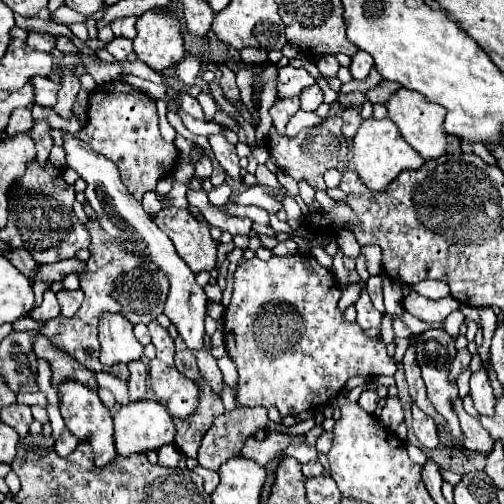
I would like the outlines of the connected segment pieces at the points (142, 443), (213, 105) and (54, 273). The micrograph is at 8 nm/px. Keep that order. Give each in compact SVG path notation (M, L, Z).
M143 399L121 407L113 417L113 421L115 421L115 449L123 457L151 451L151 449L155 451L161 445L173 443L173 437L175 437L175 425L171 415L163 405L159 405L159 401L153 401L153 399Z
M201 92L197 96L197 100L199 101L199 104L201 105L206 118L213 120L215 114L219 110L219 106L214 100L214 98L204 92Z
M75 257L67 259L67 261L57 261L57 263L51 263L51 265L39 265L33 281L47 281L47 283L63 281L69 273L81 275L83 269L85 269L85 261L77 261Z

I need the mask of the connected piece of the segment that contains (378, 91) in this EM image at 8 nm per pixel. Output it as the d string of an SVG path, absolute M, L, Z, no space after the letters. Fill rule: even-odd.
M381 81L377 87L367 91L367 101L369 103L385 103L401 85L395 85L393 81Z

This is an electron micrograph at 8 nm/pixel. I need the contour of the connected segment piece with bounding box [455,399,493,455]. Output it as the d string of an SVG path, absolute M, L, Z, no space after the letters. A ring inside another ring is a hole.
M461 399L455 401L455 411L459 415L459 423L463 429L463 447L471 453L489 455L493 449L493 441L491 441L491 435L481 427L479 419L475 419L463 411Z

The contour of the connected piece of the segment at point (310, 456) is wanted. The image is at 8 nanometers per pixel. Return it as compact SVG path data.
M305 443L297 447L294 445L290 445L285 450L285 454L286 456L297 459L297 461L299 461L301 464L304 464L310 461L315 461L315 459L317 459L318 452L315 446L311 446Z

